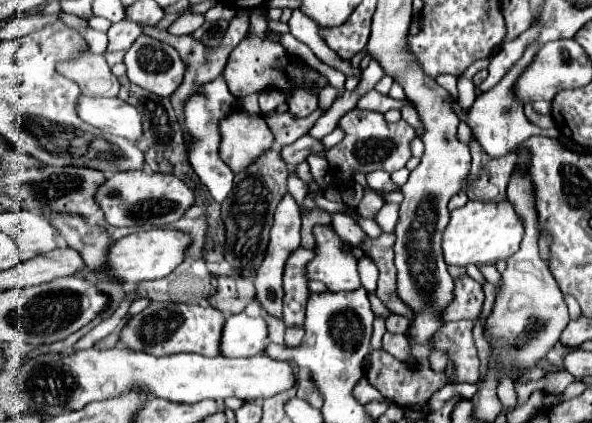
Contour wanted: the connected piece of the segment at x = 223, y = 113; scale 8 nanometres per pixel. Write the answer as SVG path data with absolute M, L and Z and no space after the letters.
M216 78L208 84L202 84L200 90L184 102L184 128L190 136L188 158L190 158L194 172L198 174L202 184L210 190L210 194L216 202L222 202L228 196L228 192L232 190L232 178L234 178L234 172L218 156L218 146L220 146L218 124L236 108L238 108L238 100L228 92L224 78Z

